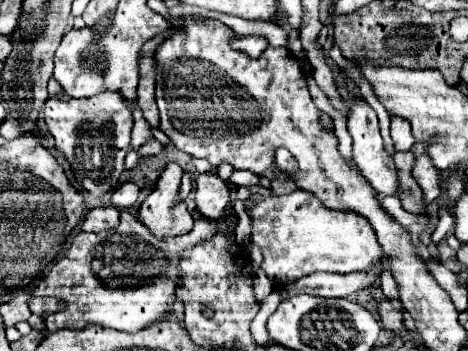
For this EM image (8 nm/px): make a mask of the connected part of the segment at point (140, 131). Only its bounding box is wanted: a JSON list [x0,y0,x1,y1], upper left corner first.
[131,103,153,150]

